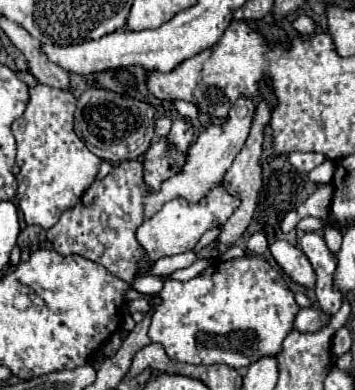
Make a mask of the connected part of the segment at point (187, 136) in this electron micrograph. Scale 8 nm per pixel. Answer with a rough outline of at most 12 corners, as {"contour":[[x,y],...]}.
{"contour":[[173,121],[167,143],[185,153],[193,141],[193,127]]}

